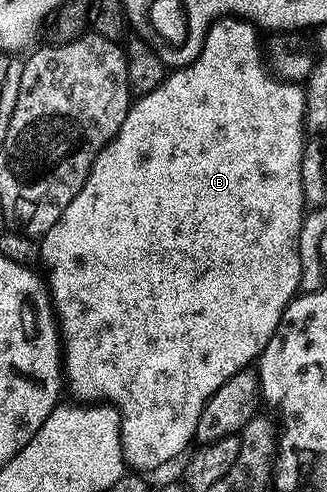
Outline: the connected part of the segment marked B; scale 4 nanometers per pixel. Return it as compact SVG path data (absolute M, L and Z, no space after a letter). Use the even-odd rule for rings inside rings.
M225 16L214 22L204 38L200 55L191 64L173 69L154 92L139 95L129 105L122 128L94 160L82 192L70 200L54 228L39 239L40 260L43 269L48 269L46 285L60 331L62 378L67 393L69 390L80 404L107 404L119 410L124 461L136 472L156 470L189 449L188 441L195 439L198 416L202 416L202 408L210 396L234 372L259 359L270 340L272 327L278 324L280 311L288 307L290 296L298 290L296 240L306 217L302 196L302 152L306 141L304 92L299 85L283 81L265 69L262 42L256 39L256 34L257 27L243 18Z

